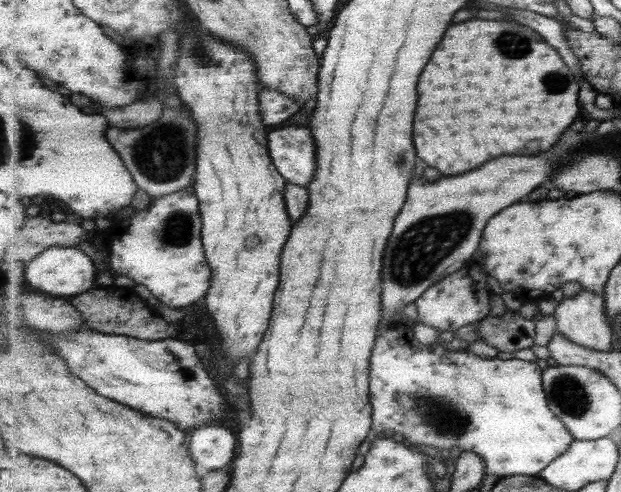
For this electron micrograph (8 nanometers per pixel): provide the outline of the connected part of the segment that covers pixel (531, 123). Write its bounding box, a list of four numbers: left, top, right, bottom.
[415,20,581,176]

